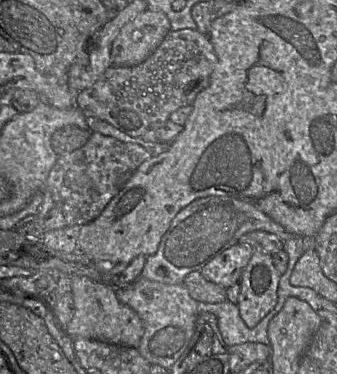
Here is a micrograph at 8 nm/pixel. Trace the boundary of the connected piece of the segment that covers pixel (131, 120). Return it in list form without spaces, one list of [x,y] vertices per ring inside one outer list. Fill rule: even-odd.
[[[186,28],[180,30],[171,30],[159,45],[159,47],[145,61],[132,66],[119,66],[112,64],[112,66],[104,71],[99,80],[97,80],[91,87],[75,94],[75,105],[83,111],[86,118],[97,117],[101,120],[105,120],[111,123],[113,126],[130,136],[140,137],[146,141],[159,141],[157,138],[157,131],[170,119],[170,115],[183,106],[192,105],[196,96],[206,87],[208,87],[210,83],[210,76],[215,64],[216,54],[208,35],[201,33],[197,29]]]

